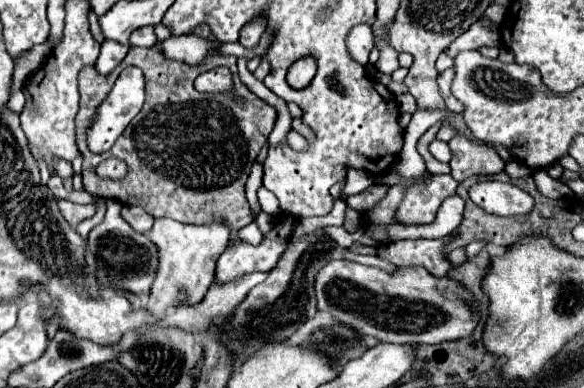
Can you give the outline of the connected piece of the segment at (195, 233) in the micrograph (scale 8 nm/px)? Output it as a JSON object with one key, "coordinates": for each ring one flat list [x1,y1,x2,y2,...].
{"coordinates":[[157,219,149,233,149,239,157,245,159,251,159,267,155,273,155,281,151,287,151,297,147,309,155,317,163,317,165,309,177,301,179,291,185,291,191,303,199,303,209,285,213,283,213,269,217,257,225,251,231,237,231,229,227,227,225,219,215,219,205,225,183,224,173,219]]}

